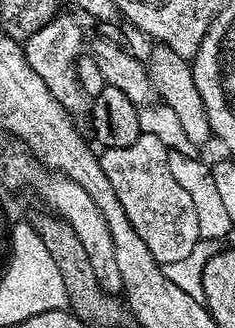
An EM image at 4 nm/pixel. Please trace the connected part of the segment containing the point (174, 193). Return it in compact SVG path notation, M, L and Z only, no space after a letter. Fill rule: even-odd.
M144 132L128 148L105 149L99 155L101 168L129 223L161 266L186 258L201 239L193 201L169 171L169 153L169 147L158 135Z

